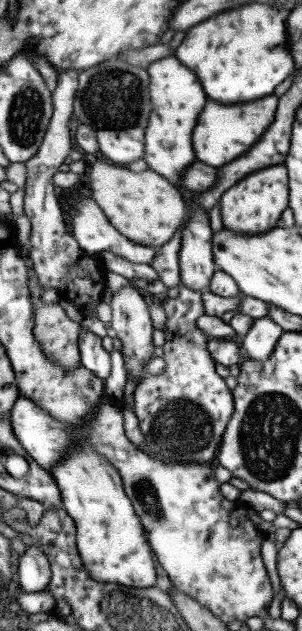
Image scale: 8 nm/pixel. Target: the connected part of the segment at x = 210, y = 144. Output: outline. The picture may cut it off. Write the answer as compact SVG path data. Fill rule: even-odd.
M264 96L260 100L250 100L246 104L230 104L230 106L222 106L208 100L198 116L198 124L194 126L190 140L196 162L202 162L210 168L222 168L232 160L240 158L242 154L246 154L274 122L276 108L278 108L276 96Z

